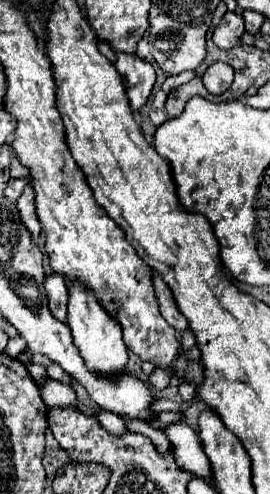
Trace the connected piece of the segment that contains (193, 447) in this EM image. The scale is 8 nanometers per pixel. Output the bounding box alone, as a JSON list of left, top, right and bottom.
[165,424,209,478]

